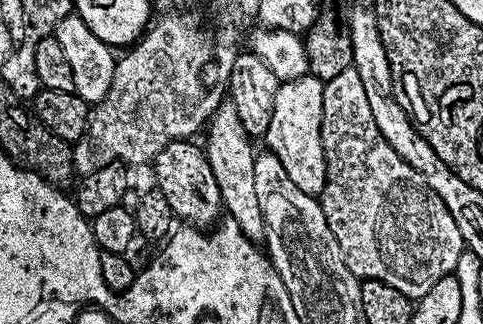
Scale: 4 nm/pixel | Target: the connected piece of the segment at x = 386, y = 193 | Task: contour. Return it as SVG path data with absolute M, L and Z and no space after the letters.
M353 68L341 71L339 75L334 75L334 79L324 82L322 147L326 159L326 183L324 184L324 190L318 194L318 200L322 211L326 215L326 223L330 227L330 231L334 231L334 239L338 239L338 247L346 259L346 267L350 267L350 271L355 277L365 281L390 283L390 287L394 287L394 291L402 291L402 295L418 299L422 295L426 295L426 291L430 291L430 287L434 287L434 283L438 283L438 279L455 274L458 259L466 252L462 231L458 231L458 223L454 223L454 215L450 215L446 203L437 201L436 194L425 183L424 176L414 167L410 167L410 163L406 163L406 159L402 159L402 155L398 155L398 151L394 151L394 147L390 147L390 143L386 143L386 139L382 139L382 135L378 131L378 123L374 123L374 114L370 111L370 103L366 100L366 91L362 87L362 79L358 79L358 75Z

